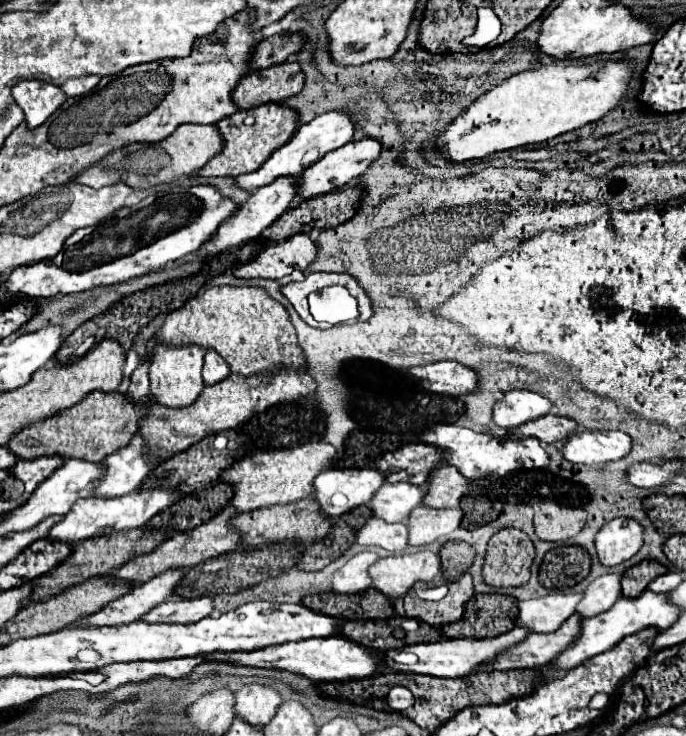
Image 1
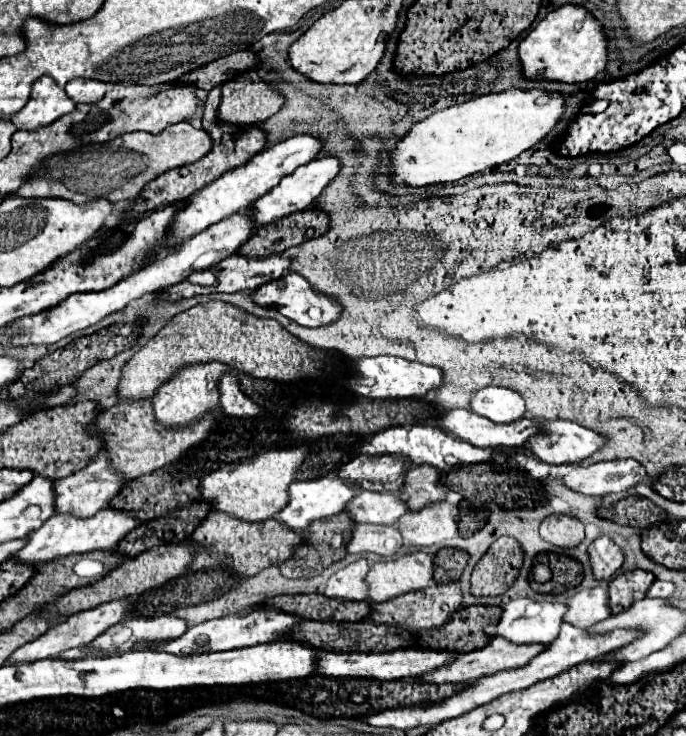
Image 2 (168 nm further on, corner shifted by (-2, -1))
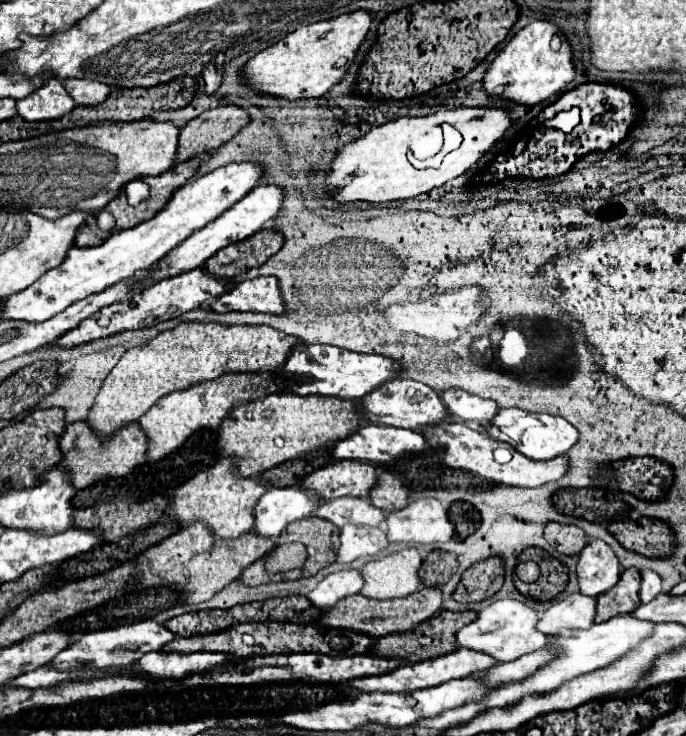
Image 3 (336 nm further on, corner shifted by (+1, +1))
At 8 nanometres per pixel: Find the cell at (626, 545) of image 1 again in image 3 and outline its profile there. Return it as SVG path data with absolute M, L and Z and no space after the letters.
M590 539L580 551L578 585L586 595L600 595L612 589L620 579L620 563L610 545L600 539Z

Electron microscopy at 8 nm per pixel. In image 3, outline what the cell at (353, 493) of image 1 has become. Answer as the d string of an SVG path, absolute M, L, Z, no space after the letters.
M298 485L270 487L256 505L254 529L262 537L276 539L292 521L310 517L320 505L320 497L310 495L308 489Z

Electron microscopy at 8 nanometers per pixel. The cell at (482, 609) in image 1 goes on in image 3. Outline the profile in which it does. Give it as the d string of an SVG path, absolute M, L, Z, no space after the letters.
M440 611L436 617L428 619L426 623L420 623L420 627L406 631L406 633L392 633L392 635L384 635L374 643L374 655L380 657L398 657L398 659L406 659L410 663L416 661L424 661L424 659L432 659L432 657L440 657L446 653L452 653L458 649L456 645L456 631L470 623L474 619L476 613L450 613L450 611Z

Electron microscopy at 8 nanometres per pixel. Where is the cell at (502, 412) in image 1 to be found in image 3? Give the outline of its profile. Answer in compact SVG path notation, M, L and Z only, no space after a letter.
M448 389L440 395L440 399L448 407L448 411L464 423L474 421L474 423L486 425L500 411L500 407L494 399L484 399L484 397L472 395L464 389Z

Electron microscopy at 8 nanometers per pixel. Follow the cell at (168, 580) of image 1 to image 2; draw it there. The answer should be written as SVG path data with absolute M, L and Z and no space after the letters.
M119 599L119 601L111 601L111 603L103 603L95 609L89 611L81 611L75 615L69 615L65 621L57 621L51 629L47 629L47 633L43 633L41 637L37 637L35 641L29 641L27 645L19 647L11 657L9 663L21 663L21 661L39 661L39 659L49 659L55 657L57 653L63 653L65 649L73 649L73 647L83 647L89 645L95 637L99 637L103 631L107 631L111 625L119 623L127 613L129 613L131 601L129 599Z

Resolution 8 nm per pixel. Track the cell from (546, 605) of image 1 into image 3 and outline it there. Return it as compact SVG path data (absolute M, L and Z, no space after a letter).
M500 599L490 603L486 609L482 609L476 621L462 627L456 633L456 641L458 641L458 647L484 651L496 657L498 661L512 661L512 659L518 659L518 655L526 655L546 645L546 635L536 629L538 619L540 619L538 611L534 611L526 603L518 599Z

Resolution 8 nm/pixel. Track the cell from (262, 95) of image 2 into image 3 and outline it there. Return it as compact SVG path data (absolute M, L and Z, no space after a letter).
M218 105L200 113L180 131L178 161L188 161L196 155L218 149L248 123L248 109L238 105Z

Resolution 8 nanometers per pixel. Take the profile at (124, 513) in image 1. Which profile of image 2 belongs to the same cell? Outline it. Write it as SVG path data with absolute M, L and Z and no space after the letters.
M101 509L101 513L89 517L89 519L77 519L73 515L61 515L55 513L41 525L41 529L35 529L27 537L27 545L21 547L17 553L13 553L13 559L25 565L39 565L45 561L53 561L71 553L89 553L89 551L107 551L117 547L117 543L139 525L139 521L127 513L127 511L115 511L115 509Z

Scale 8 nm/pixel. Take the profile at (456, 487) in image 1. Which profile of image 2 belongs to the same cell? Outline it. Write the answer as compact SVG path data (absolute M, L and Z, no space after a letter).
M429 465L411 467L405 473L403 489L399 491L399 497L401 501L405 501L405 505L409 505L409 511L417 511L427 503L445 499L447 487L439 483L439 477L441 477L439 471Z

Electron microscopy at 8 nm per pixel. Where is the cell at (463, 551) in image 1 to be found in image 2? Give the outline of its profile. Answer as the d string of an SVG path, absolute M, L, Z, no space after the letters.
M445 547L435 555L435 583L451 583L457 581L469 561L469 555L461 549Z

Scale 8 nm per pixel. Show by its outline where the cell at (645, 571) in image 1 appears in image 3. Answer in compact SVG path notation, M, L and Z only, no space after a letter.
M626 569L620 575L620 583L614 585L610 591L596 597L598 609L596 609L596 621L606 621L614 615L632 613L640 605L640 583L642 575L638 569Z

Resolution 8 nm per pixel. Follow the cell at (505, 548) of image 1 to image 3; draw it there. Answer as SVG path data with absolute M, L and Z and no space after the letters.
M492 555L484 561L474 563L470 569L464 571L454 591L454 599L460 603L488 599L496 591L500 591L502 583L504 583L504 559L498 555Z

